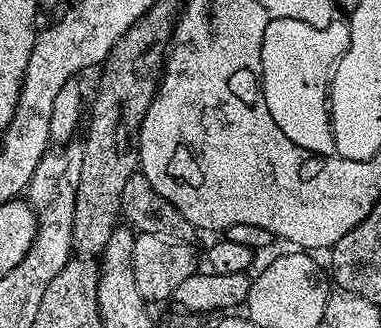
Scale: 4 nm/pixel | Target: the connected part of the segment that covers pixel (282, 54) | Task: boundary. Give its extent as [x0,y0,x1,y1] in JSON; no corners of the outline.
[262,17,350,155]

